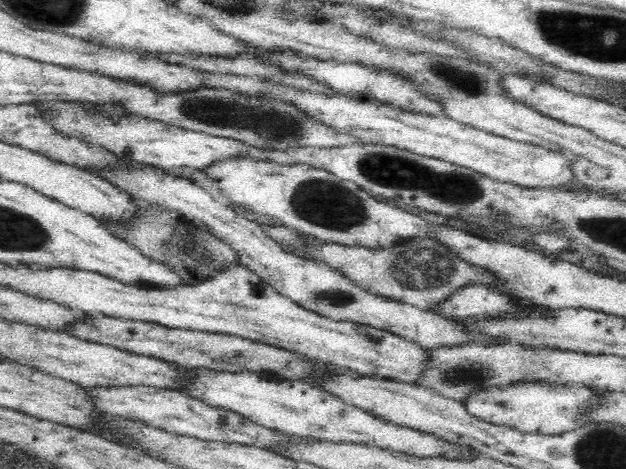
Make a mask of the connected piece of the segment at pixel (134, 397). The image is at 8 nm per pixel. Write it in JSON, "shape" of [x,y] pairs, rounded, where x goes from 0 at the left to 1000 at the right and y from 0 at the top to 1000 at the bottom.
{"shape":[[[185,821],[149,823],[134,827],[147,861],[161,881],[182,887],[209,891],[262,919],[315,932],[324,940],[353,940],[359,945],[382,945],[444,964],[449,953],[460,947],[460,928],[452,928],[441,917],[430,917],[417,906],[409,906],[391,896],[387,885],[361,872],[342,870],[316,851],[308,851],[286,829],[256,827],[243,821]]]}

